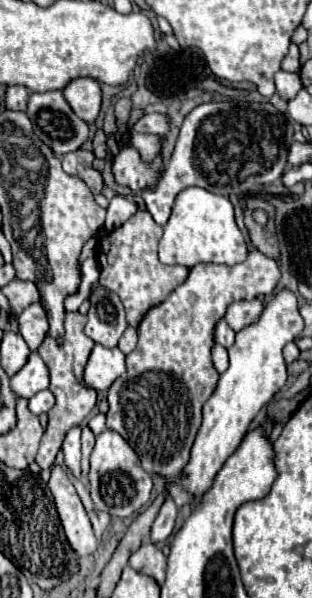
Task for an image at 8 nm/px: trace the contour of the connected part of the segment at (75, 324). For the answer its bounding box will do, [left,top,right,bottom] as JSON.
[37,313,97,469]

